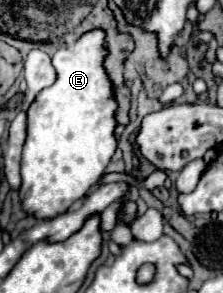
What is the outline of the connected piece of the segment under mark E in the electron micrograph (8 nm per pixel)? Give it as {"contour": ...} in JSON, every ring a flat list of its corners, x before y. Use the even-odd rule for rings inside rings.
{"contour":[[101,29,89,31,73,45,59,49,53,55,57,81,51,87,43,89,27,111,27,141,23,145,19,197,23,211,39,221,47,221,51,217,67,213,67,209,77,199,81,199,89,191,89,187,95,185,97,179,105,173,105,167,109,165,117,149,117,141,113,137,113,129,117,125,115,121,117,101,113,95,111,79,103,69,103,59,105,59,103,37,105,33]]}

